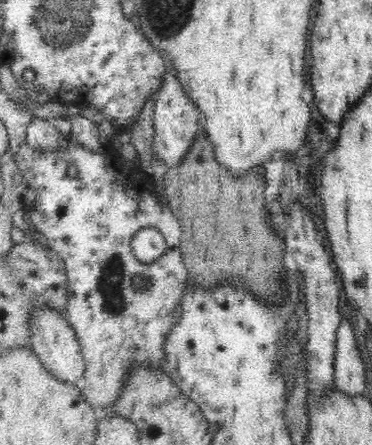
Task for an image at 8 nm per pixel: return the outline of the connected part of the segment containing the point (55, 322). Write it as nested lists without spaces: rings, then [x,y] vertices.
[[[36,308],[30,314],[31,349],[40,358],[41,364],[54,375],[54,378],[75,384],[83,376],[85,363],[76,332],[67,322],[67,316],[54,308]]]

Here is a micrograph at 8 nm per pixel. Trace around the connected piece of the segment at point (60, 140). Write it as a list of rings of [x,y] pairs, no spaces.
[[[38,117],[31,118],[26,140],[34,150],[58,150],[68,146],[68,137],[64,137],[50,121]]]

